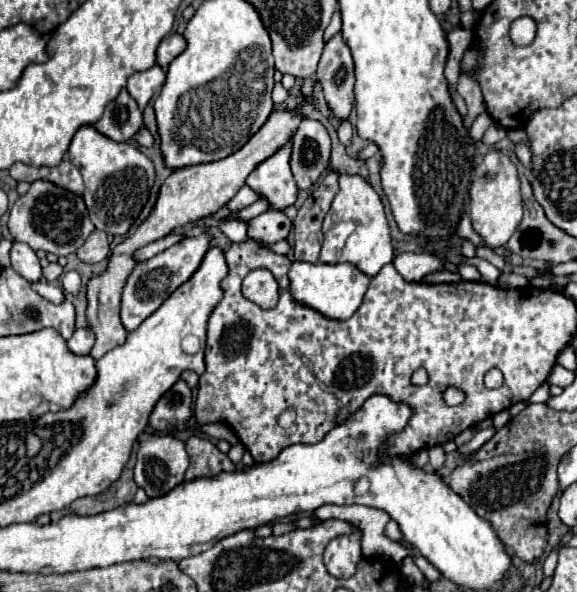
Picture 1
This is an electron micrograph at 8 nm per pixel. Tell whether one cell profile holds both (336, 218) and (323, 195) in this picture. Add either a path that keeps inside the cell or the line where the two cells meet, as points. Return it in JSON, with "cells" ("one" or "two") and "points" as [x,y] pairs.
{"cells":"two","points":[[319,262],[323,244],[322,224],[325,215],[331,208],[335,195],[339,192],[340,175]]}

